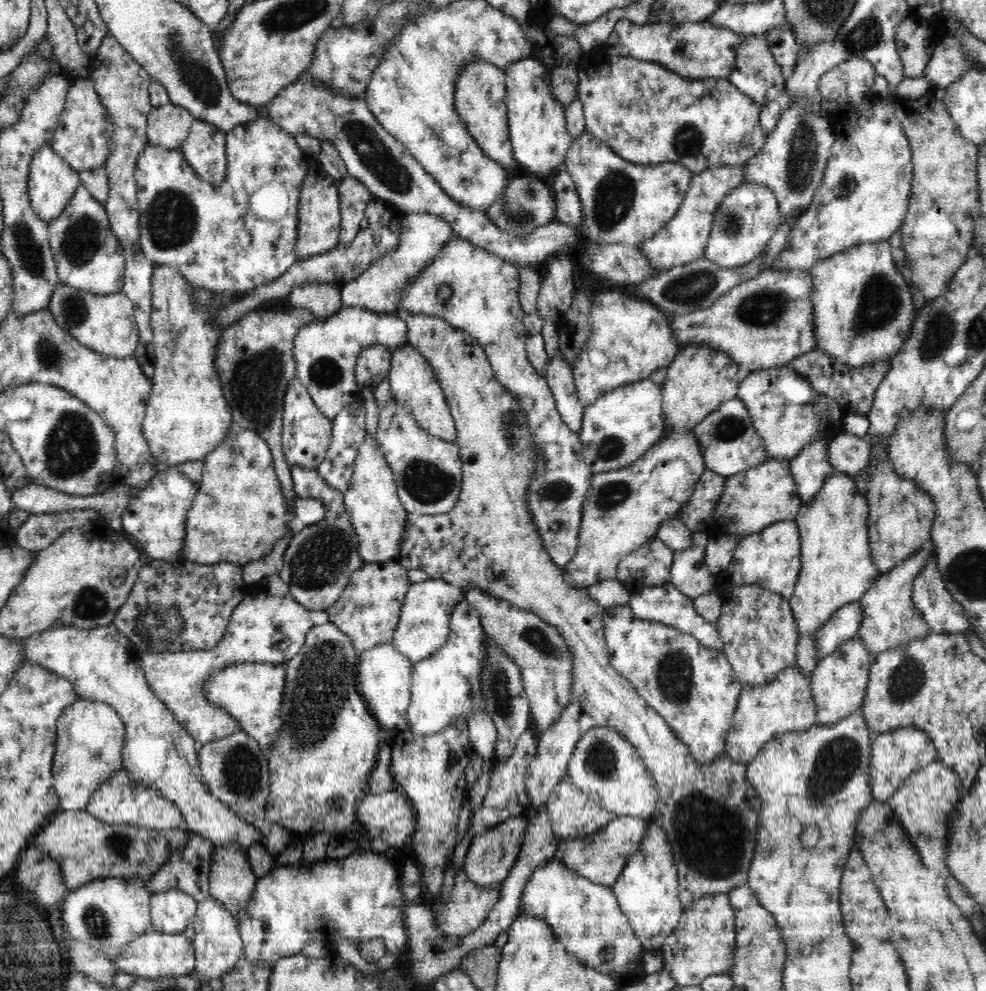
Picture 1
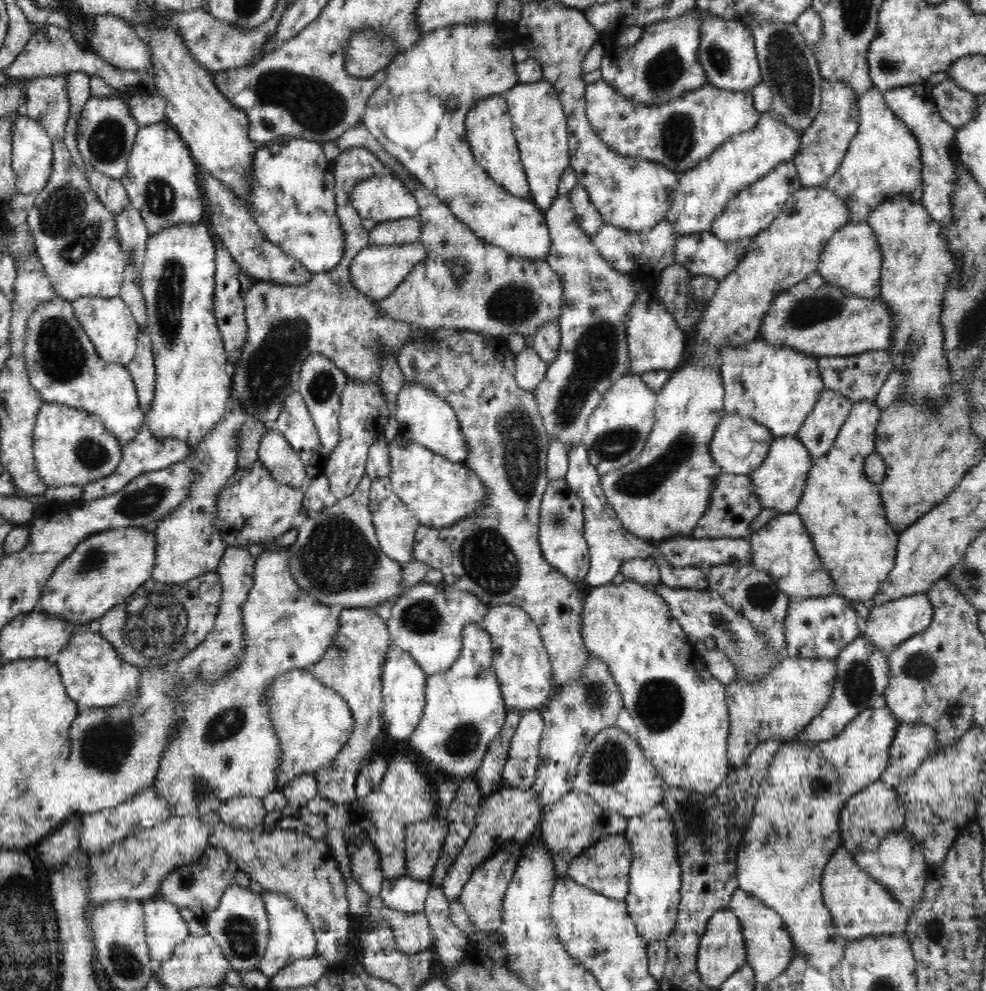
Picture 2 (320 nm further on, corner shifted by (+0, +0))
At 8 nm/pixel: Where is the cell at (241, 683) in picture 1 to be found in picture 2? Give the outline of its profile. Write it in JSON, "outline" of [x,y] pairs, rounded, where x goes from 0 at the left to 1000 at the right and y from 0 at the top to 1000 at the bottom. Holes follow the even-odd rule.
{"outline":[[[315,675],[295,676],[284,680],[278,685],[269,701],[272,714],[274,714],[274,724],[278,730],[278,737],[285,753],[285,770],[281,777],[281,795],[285,797],[297,785],[317,781],[332,774],[353,749],[361,733],[361,728],[359,728],[357,716],[349,704],[338,694],[329,692]]]}

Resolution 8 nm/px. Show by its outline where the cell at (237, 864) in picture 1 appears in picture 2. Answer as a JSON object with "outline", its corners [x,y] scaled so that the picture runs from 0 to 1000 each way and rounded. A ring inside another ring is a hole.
{"outline":[[[235,890],[224,904],[220,917],[206,931],[210,941],[221,950],[235,978],[253,980],[263,977],[273,948],[273,924],[266,903]]]}

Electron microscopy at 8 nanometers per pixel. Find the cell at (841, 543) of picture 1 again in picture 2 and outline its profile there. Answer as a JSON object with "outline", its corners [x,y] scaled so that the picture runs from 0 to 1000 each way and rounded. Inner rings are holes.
{"outline":[[[877,403],[865,407],[844,452],[836,460],[825,465],[817,492],[806,514],[826,546],[830,561],[846,584],[846,590],[850,594],[848,598],[860,606],[871,605],[879,612],[886,605],[895,587],[901,584],[903,576],[907,573],[912,542],[912,538],[901,527],[897,508],[894,506],[892,491],[878,480],[876,474],[879,462],[888,455],[887,436],[895,415],[887,404]]]}

